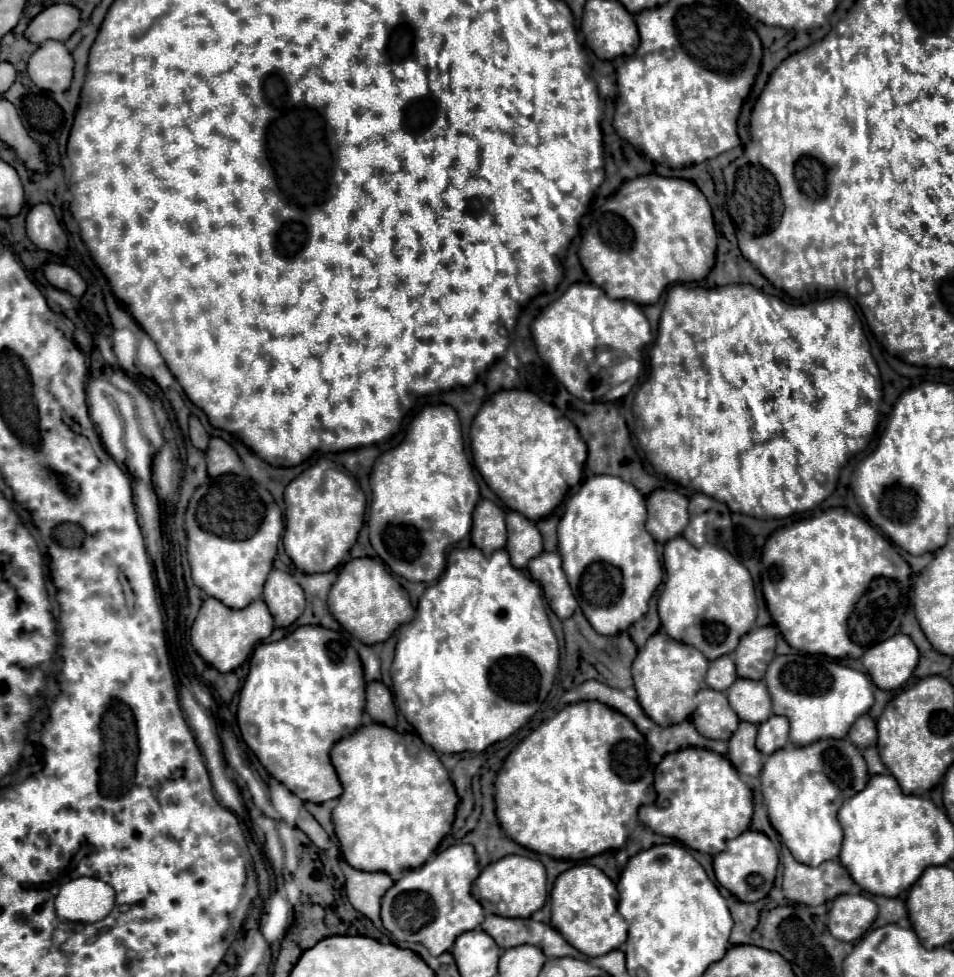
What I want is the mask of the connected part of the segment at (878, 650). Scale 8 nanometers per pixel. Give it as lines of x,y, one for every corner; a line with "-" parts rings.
895,633
895,637
867,649
861,659
879,689
897,689
913,675
919,651
907,635

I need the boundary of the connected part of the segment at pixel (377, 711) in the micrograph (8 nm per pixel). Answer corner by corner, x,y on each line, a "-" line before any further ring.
381,681
367,683
367,707
365,711
369,717
381,725
395,727
397,725
397,711
393,703
393,695

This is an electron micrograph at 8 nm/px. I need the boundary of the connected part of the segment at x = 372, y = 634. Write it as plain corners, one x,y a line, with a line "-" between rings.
371,557
351,559
343,565
337,581
329,591
327,605
333,617
341,623
341,627
365,645
387,641
397,627
409,623
415,615
415,609
409,603
409,595
401,587
401,583
389,573
383,563

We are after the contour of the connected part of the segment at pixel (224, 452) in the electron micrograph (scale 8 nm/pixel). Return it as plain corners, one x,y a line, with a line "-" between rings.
213,437
207,449
207,471
211,477
225,473
241,473
243,463
237,451
227,441
223,441
221,437

